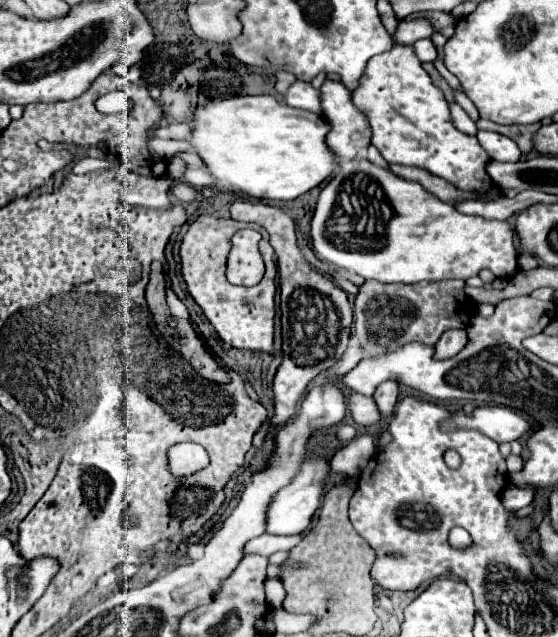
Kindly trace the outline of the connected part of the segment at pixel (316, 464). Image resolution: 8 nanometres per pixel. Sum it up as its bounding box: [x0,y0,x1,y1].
[265,455,327,535]

